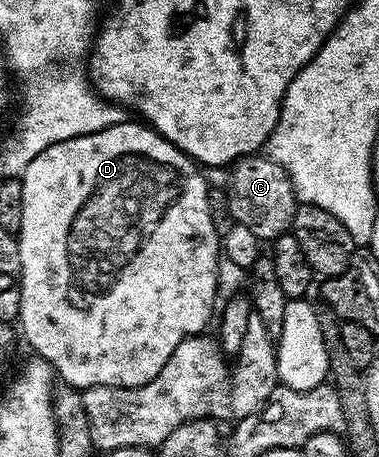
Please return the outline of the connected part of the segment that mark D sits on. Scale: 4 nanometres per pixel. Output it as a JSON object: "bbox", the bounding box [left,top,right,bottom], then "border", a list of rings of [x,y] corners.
{"bbox":[17,122,220,390],"border":[[[127,122],[117,124],[111,128],[100,130],[96,134],[84,134],[80,138],[68,138],[68,142],[56,142],[52,146],[48,146],[48,150],[44,150],[44,154],[36,154],[36,158],[32,158],[32,162],[28,162],[28,170],[24,170],[24,174],[20,177],[22,189],[24,190],[24,218],[20,218],[20,230],[17,232],[18,249],[20,250],[20,266],[22,267],[22,293],[20,294],[20,310],[18,311],[18,320],[22,324],[22,332],[26,335],[26,340],[35,348],[37,355],[49,362],[51,368],[59,377],[62,376],[67,385],[71,388],[85,390],[92,386],[116,386],[117,388],[135,388],[141,384],[152,382],[152,378],[156,378],[156,374],[160,374],[160,370],[164,370],[164,362],[168,362],[168,358],[172,358],[172,350],[176,350],[176,346],[180,346],[180,342],[187,340],[189,336],[197,336],[203,331],[202,328],[210,320],[210,315],[215,315],[214,302],[219,299],[217,294],[218,284],[218,267],[220,265],[220,238],[216,234],[216,230],[212,226],[212,214],[208,210],[208,198],[210,197],[210,188],[206,180],[202,177],[203,169],[199,167],[195,161],[191,160],[186,153],[181,152],[172,142],[164,139],[159,132],[155,132],[153,128],[145,123]]]}

